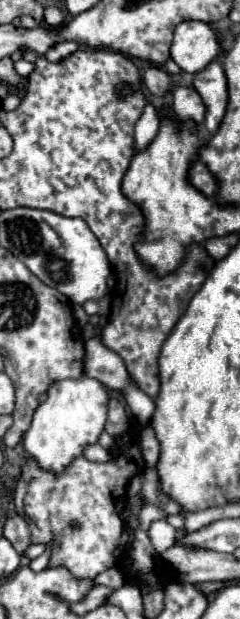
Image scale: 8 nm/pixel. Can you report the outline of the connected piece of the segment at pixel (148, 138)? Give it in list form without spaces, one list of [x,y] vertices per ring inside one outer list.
[[[148,104],[142,118],[136,124],[136,146],[134,146],[136,152],[146,150],[152,144],[152,140],[156,138],[158,130],[160,130],[158,112],[156,112],[156,108],[152,104]]]

